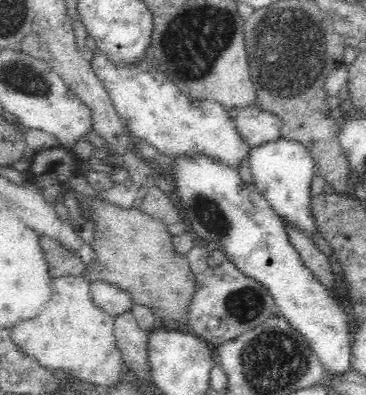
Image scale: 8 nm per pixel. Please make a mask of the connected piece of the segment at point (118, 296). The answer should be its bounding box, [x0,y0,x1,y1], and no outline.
[90,281,135,316]

